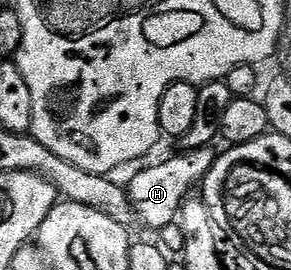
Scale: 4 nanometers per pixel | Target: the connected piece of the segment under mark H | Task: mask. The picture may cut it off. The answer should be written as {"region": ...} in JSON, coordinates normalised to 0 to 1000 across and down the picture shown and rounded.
{"region":[[[718,537],[625,559],[615,570],[615,581],[584,581],[574,596],[550,600],[546,611],[505,607],[474,637],[467,663],[454,663],[454,678],[440,693],[447,748],[478,822],[491,837],[502,830],[529,856],[550,856],[615,815],[639,733],[691,689],[715,633],[735,615],[742,578],[739,556]]]}

